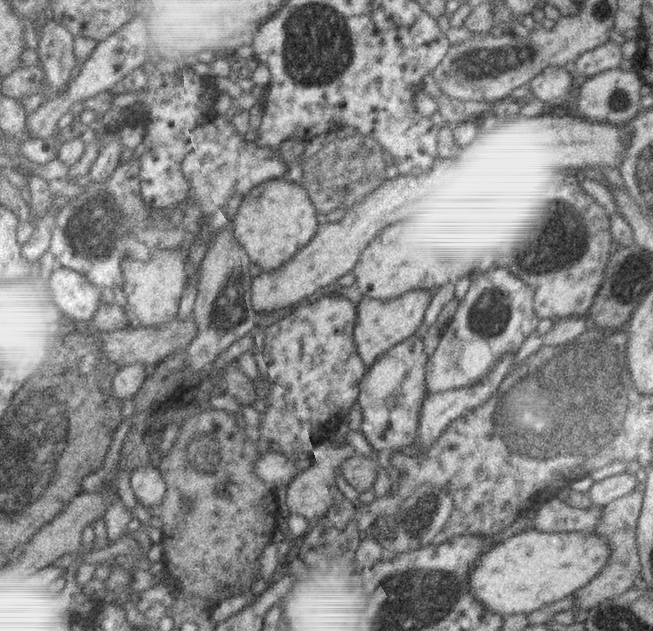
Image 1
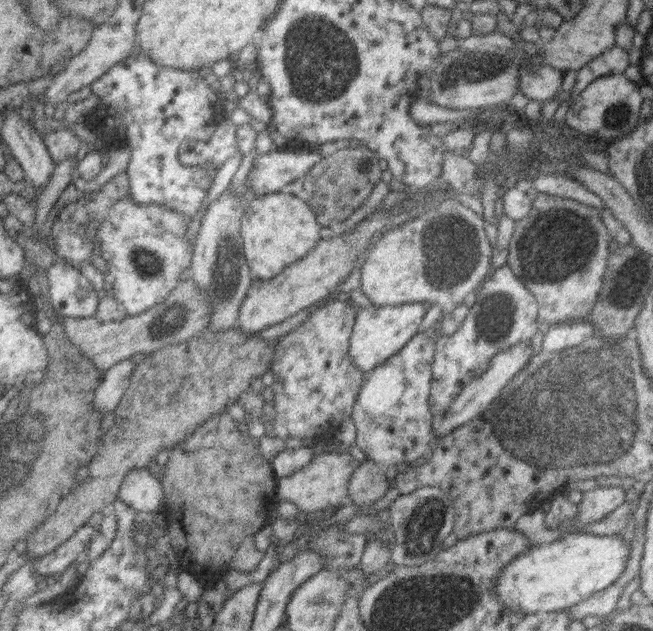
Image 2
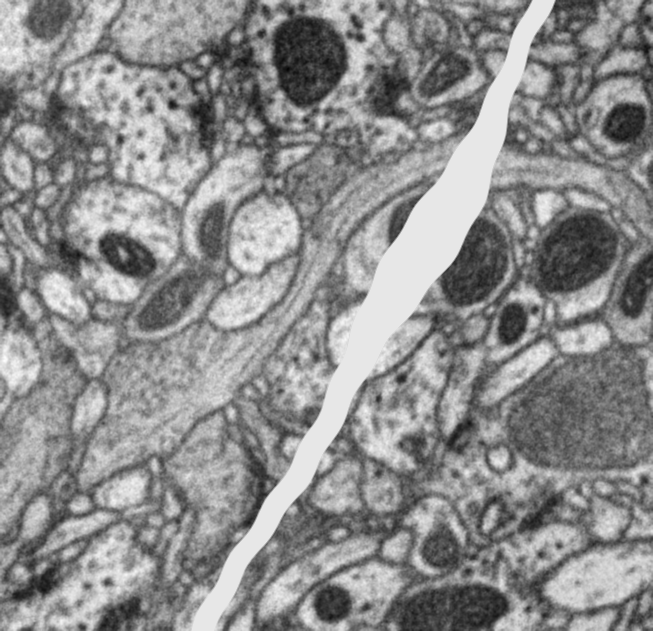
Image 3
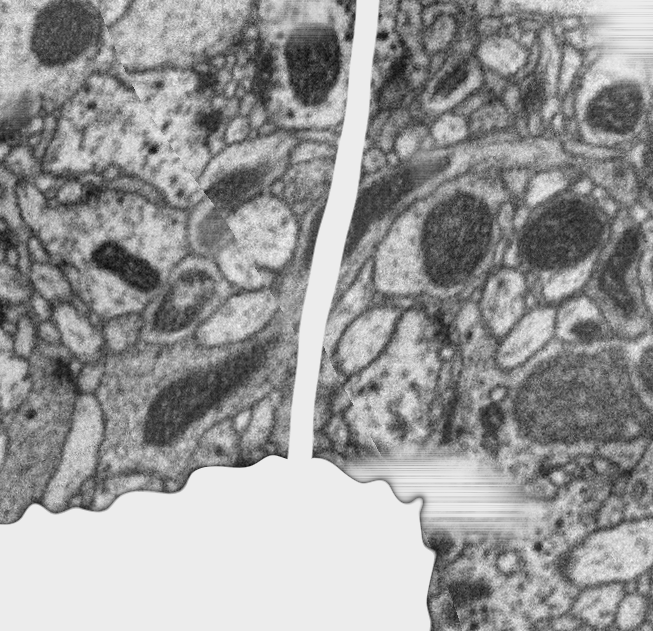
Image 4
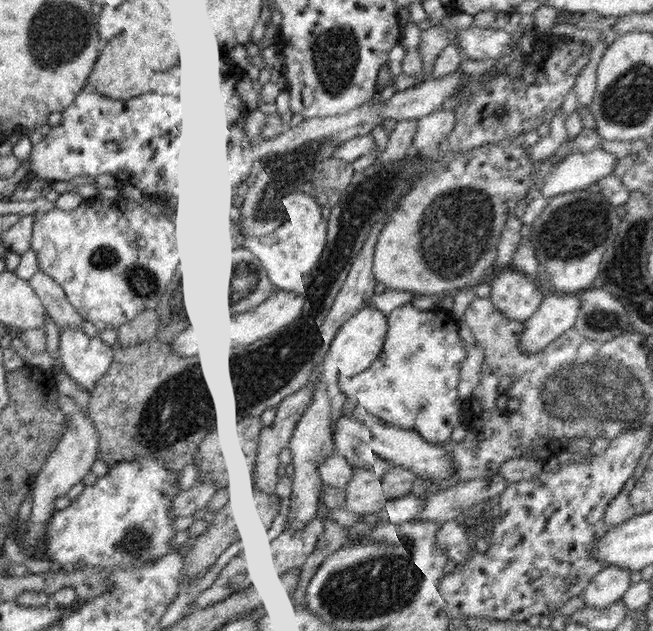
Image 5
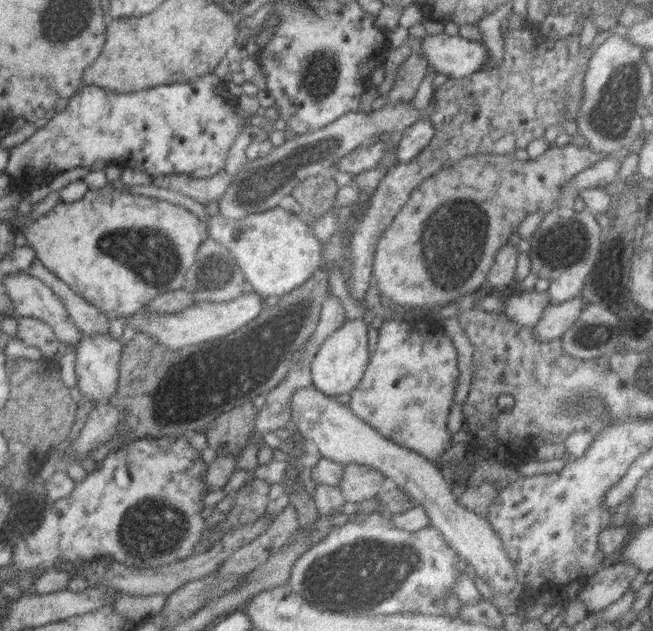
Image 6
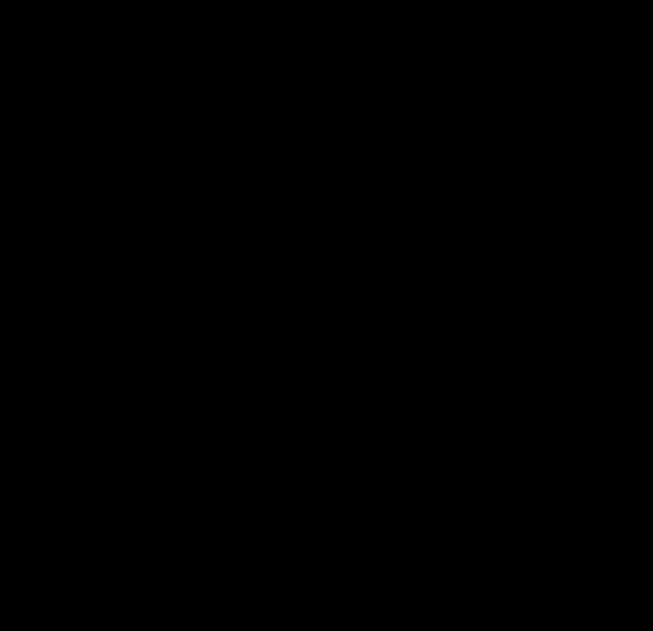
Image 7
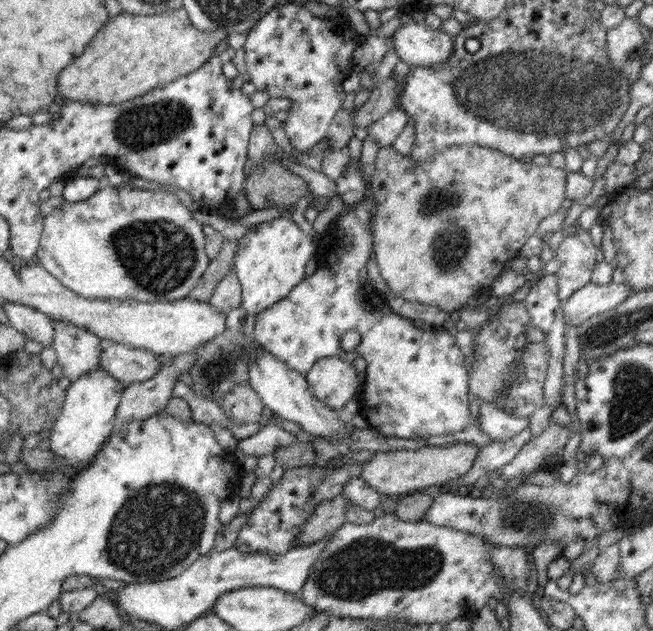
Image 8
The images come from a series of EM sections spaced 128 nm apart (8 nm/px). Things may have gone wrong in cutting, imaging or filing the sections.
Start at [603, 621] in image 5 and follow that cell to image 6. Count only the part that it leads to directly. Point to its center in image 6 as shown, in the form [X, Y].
[615, 613]

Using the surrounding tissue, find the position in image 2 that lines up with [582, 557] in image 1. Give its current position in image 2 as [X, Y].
[586, 566]

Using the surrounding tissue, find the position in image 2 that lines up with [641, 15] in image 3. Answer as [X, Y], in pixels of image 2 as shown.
[631, 10]

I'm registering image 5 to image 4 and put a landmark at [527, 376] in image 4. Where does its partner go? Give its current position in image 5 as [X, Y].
[540, 369]

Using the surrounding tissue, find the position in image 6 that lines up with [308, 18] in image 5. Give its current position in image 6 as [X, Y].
[296, 32]

